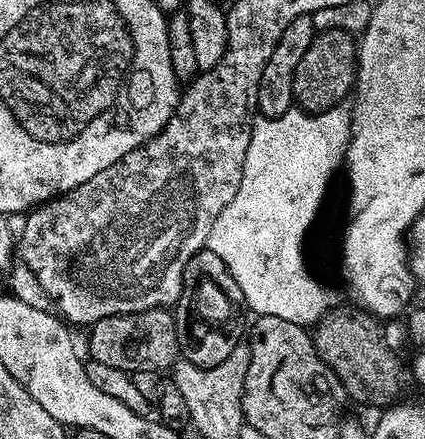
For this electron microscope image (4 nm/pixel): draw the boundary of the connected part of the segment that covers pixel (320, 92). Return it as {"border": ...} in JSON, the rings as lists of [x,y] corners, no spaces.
{"border":[[[325,29],[316,32],[313,43],[309,43],[297,71],[293,75],[294,104],[306,113],[320,113],[348,100],[355,84],[357,64],[357,41],[354,36],[340,29]]]}

